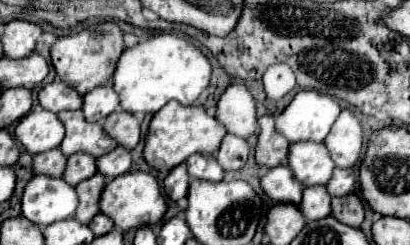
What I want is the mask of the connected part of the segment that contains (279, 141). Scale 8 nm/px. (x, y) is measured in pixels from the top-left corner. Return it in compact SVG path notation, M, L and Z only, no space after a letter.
M270 115L260 117L258 127L260 127L260 135L258 135L258 143L254 149L254 159L256 159L258 167L272 169L272 167L286 163L290 143L284 141L284 137L280 137L280 133L276 133L274 117L270 117Z

